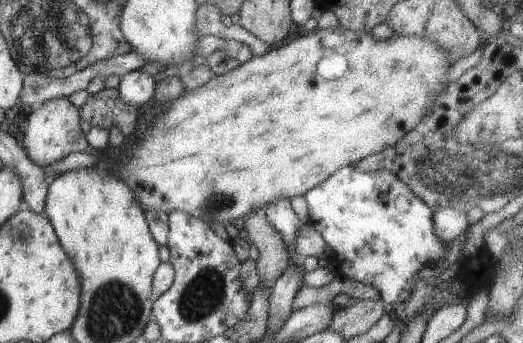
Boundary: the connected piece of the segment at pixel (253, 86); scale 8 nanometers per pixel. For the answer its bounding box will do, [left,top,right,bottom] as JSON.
[111,25,451,226]

